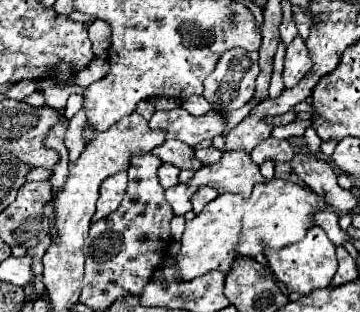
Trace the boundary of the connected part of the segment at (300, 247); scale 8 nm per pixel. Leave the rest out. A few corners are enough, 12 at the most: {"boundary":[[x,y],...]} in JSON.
{"boundary":[[320,226],[280,250],[264,248],[276,278],[298,294],[328,288],[334,244]]}

